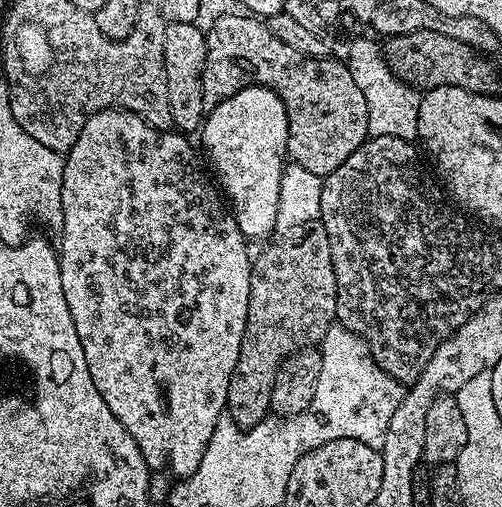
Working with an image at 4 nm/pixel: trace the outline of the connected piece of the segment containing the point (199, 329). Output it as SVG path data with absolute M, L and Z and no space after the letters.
M115 108L91 114L62 163L62 246L58 255L64 300L68 300L68 312L72 312L72 324L76 324L76 336L80 336L80 348L84 348L84 360L88 364L92 384L96 384L100 396L104 396L104 404L112 408L112 416L124 424L128 436L132 436L140 448L151 471L171 470L178 480L187 479L196 472L212 439L217 420L224 414L230 375L238 363L240 344L244 340L244 324L248 320L252 265L252 254L246 251L248 239L240 232L211 175L202 171L203 159L200 154L198 159L197 152L190 147L186 138L189 137L185 133L173 129L157 130L131 110Z

